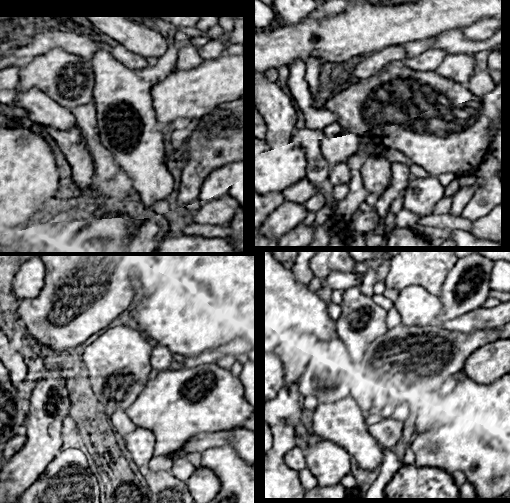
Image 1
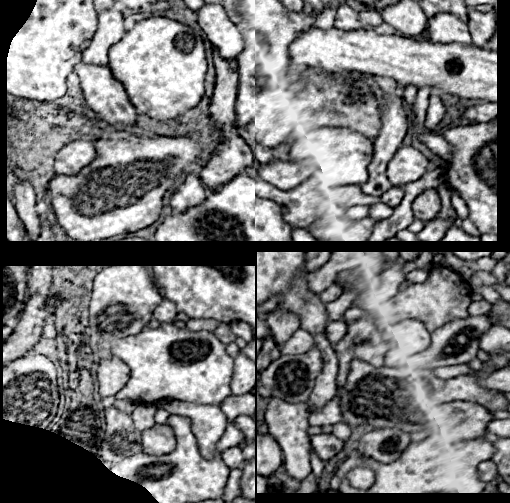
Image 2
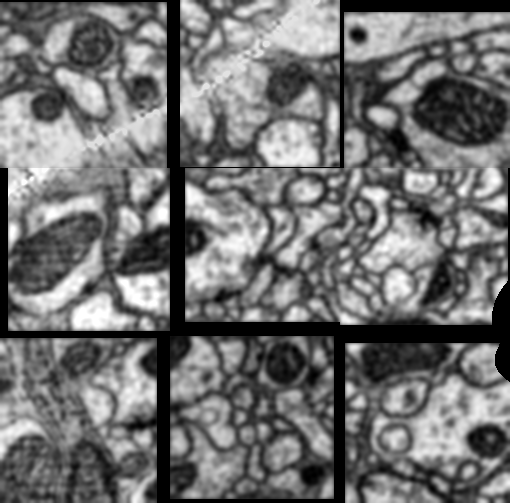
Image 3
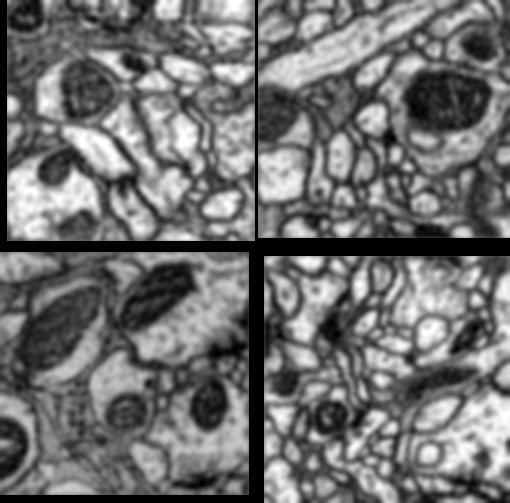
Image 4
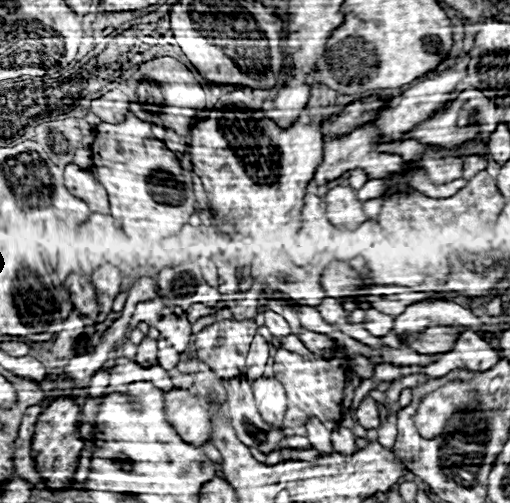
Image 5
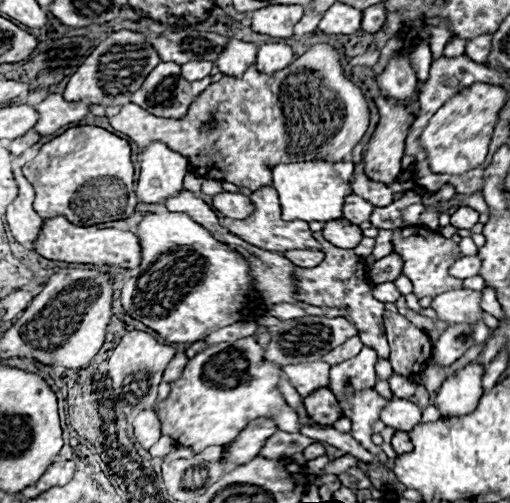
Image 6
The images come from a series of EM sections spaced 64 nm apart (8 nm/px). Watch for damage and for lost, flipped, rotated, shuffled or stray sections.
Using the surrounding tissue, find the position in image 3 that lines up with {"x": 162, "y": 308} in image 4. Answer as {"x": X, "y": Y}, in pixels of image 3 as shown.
{"x": 154, "y": 266}

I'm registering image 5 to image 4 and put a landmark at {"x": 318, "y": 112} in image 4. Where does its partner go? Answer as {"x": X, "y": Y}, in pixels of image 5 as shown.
{"x": 486, "y": 292}

